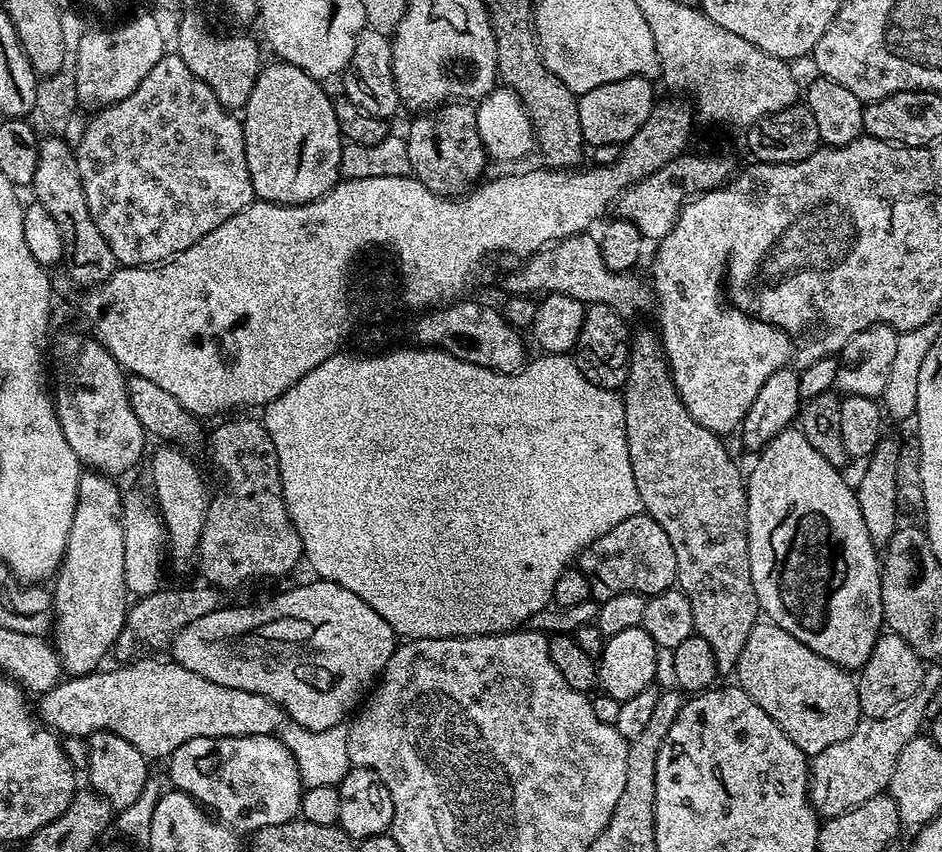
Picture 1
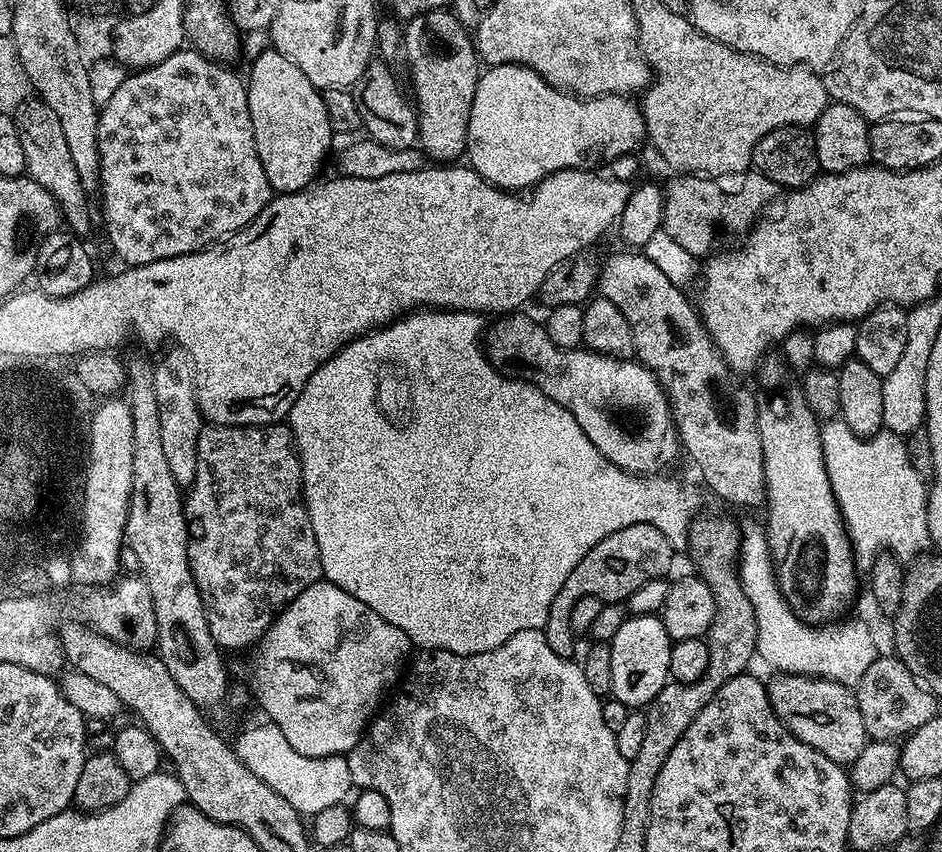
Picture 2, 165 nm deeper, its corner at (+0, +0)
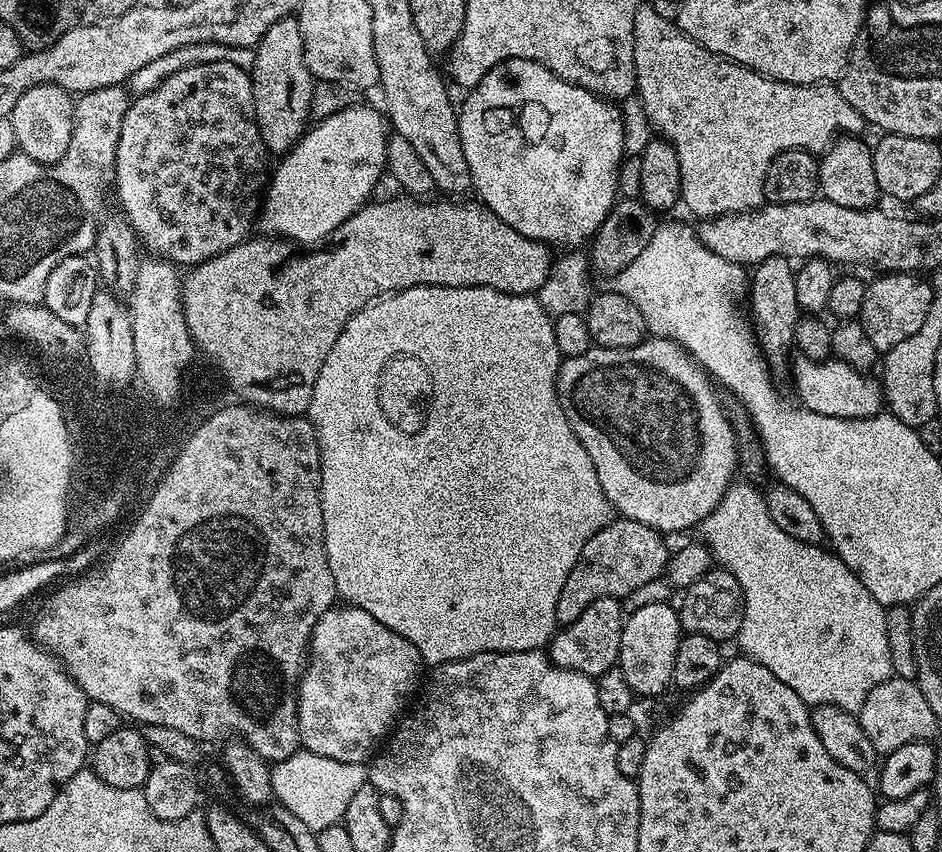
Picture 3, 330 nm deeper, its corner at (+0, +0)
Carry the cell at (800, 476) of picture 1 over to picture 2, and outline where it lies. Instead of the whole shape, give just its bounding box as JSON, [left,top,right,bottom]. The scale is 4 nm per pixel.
[756,355,858,622]

